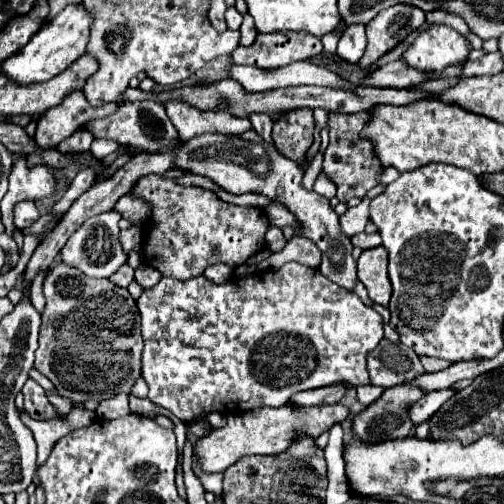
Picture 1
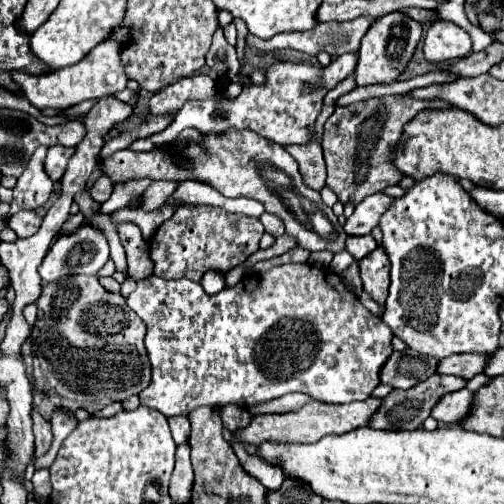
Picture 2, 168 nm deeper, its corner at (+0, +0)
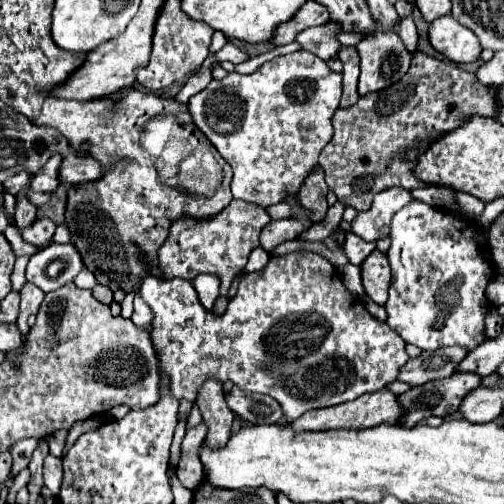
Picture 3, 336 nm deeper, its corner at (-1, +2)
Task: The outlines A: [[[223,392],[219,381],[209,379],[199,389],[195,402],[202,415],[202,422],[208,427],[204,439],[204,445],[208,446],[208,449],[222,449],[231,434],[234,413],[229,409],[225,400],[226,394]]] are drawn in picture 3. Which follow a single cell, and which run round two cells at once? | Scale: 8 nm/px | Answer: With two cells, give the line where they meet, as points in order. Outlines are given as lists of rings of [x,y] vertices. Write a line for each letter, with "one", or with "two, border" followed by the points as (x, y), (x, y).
A: one

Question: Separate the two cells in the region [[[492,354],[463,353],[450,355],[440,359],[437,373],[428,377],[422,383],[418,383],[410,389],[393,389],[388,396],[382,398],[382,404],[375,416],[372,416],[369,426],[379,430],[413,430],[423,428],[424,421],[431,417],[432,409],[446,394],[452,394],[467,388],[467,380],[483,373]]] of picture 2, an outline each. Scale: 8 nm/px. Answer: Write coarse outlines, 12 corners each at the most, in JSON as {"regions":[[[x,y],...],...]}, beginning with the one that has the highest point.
{"regions":[[[492,354],[440,359],[437,372],[469,380],[483,373]],[[434,373],[410,389],[393,389],[369,426],[423,428],[446,394],[467,379]]]}

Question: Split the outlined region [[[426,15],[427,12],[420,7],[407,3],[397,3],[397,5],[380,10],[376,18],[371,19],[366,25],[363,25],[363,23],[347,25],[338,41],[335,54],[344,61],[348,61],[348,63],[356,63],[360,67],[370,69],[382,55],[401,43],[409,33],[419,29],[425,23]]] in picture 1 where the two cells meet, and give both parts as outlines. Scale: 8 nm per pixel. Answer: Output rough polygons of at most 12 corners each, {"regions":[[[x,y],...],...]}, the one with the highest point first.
{"regions":[[[407,3],[380,10],[366,24],[358,61],[370,69],[426,21]],[[351,23],[343,29],[335,54],[356,63],[367,44],[366,25]]]}

